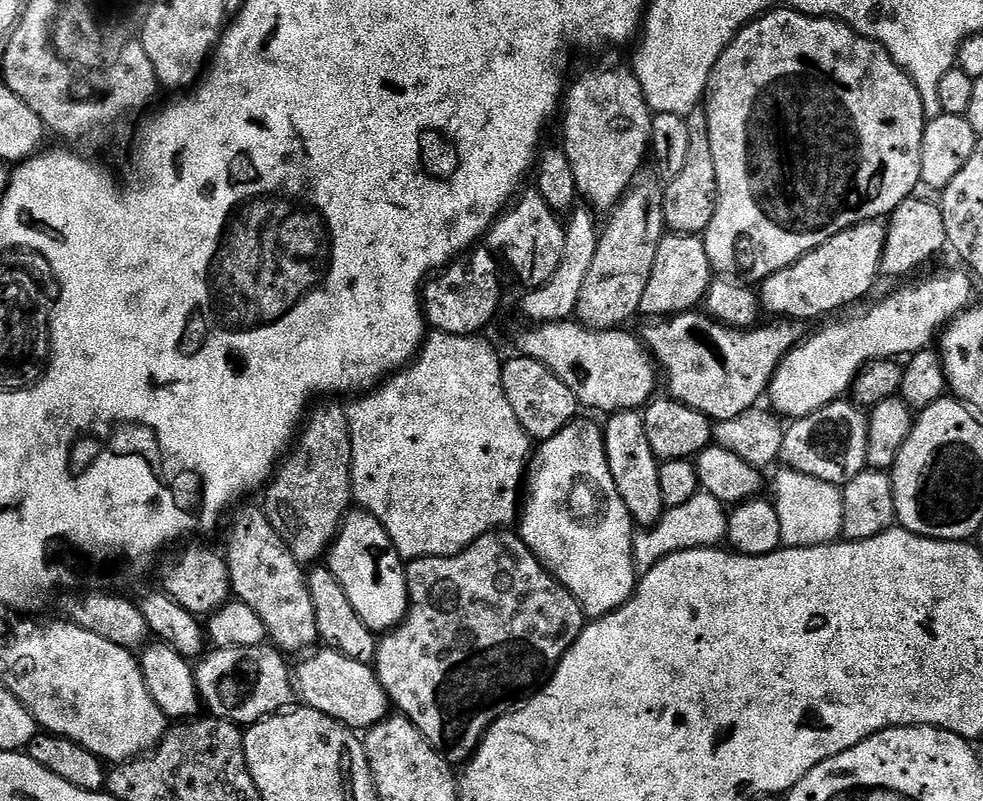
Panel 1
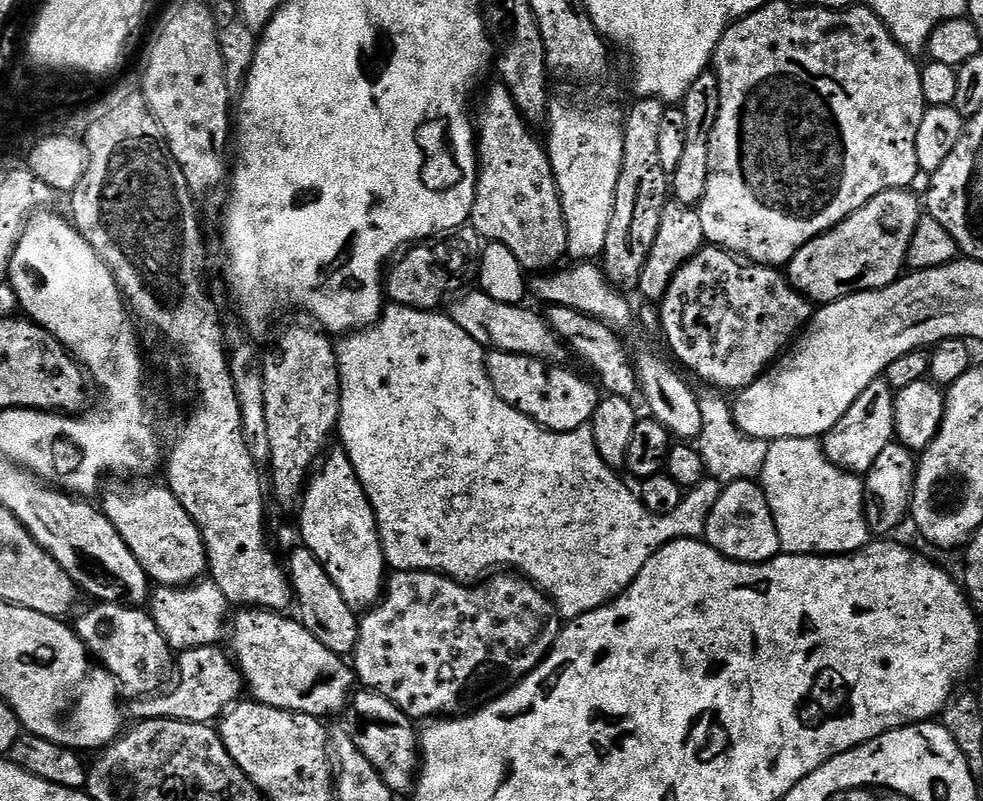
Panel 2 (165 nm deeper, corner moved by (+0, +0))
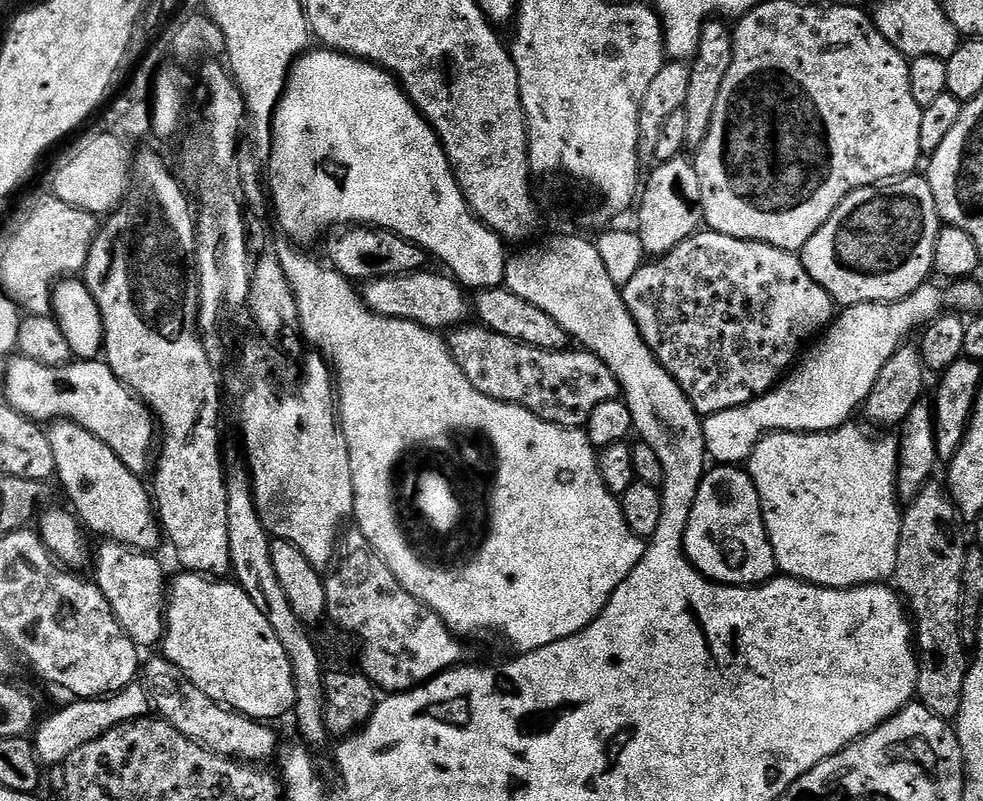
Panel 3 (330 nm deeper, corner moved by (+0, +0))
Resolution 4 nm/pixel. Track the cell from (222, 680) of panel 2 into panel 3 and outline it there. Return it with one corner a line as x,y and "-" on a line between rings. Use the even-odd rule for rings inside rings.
140,682
130,683
122,690
109,692
107,696
76,698
71,702
73,704
66,705
57,716
49,720
41,719
35,729
34,743
41,765
63,765
70,754
74,754
74,750
82,750
86,742
94,742
94,738
102,738
102,734
123,724
143,720
150,712
150,696
145,685

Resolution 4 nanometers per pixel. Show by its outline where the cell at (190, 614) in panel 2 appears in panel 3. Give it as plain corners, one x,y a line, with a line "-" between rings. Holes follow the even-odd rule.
104,542
94,556
94,583
107,597
123,631
138,646
159,645
166,631
166,580
164,584
164,568
158,557
115,542

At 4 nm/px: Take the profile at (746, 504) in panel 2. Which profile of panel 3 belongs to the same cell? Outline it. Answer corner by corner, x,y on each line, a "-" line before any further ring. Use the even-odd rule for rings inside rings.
735,464
712,466
705,471
698,486
698,494
690,510
690,522
684,535
684,552
688,560
708,580
717,580
719,584
765,584
777,575
774,558
774,546
768,537
764,521
764,507
760,505
759,492
751,476
743,467

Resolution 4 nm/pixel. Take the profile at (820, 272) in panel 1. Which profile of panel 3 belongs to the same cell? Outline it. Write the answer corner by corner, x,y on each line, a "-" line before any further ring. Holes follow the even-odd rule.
920,174
895,176
880,184
871,184
851,192
830,214
830,218
806,242
799,253
810,278
825,288
833,301
840,306
853,304
886,304
905,300
918,290
934,272
934,246
940,233
942,221
938,206
934,206
934,194
930,194
927,179

